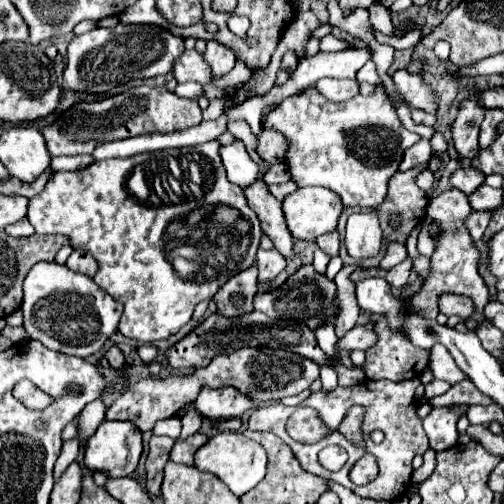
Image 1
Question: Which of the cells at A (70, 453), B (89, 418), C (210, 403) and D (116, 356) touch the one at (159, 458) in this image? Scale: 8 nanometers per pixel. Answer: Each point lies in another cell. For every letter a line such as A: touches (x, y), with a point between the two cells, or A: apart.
A: apart
B: apart
C: apart
D: apart

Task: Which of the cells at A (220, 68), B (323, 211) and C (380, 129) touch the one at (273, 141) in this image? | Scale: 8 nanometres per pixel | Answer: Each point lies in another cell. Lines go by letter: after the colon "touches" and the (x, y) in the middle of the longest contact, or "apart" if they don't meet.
A: apart
B: apart
C: touches (283, 136)

